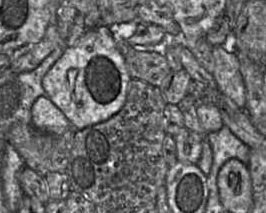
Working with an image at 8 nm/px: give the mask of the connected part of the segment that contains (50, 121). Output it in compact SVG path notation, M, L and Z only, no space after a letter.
M46 96L38 97L31 107L31 125L38 131L61 136L71 124L65 115Z

